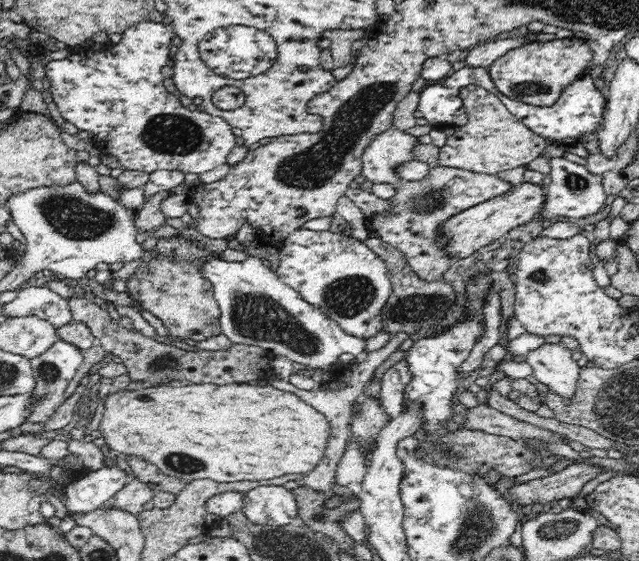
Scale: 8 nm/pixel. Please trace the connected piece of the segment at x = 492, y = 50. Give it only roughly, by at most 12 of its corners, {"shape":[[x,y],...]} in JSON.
{"shape":[[525,37],[494,40],[467,51],[465,65],[490,67]]}

